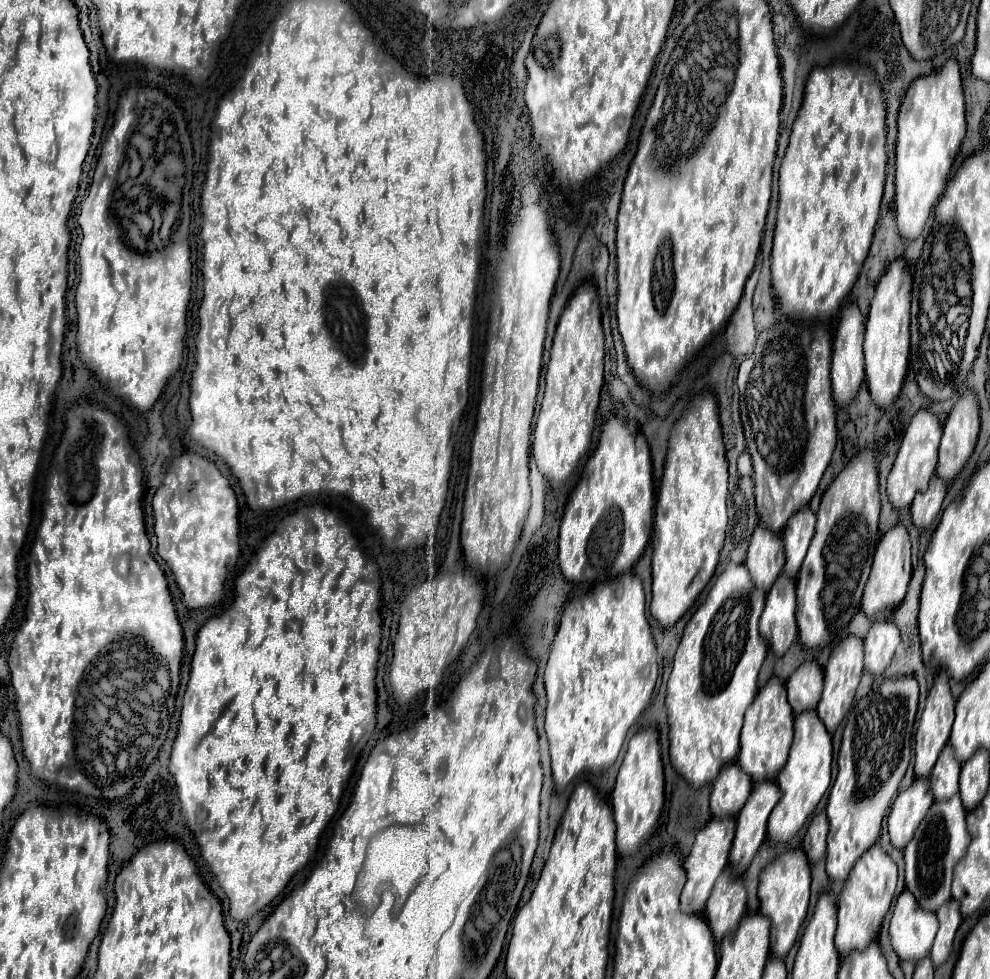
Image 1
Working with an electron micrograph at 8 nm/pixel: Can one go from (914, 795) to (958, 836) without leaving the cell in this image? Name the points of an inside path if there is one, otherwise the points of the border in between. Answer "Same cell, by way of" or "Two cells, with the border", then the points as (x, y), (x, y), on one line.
Two cells, with the border (903, 851), (907, 847), (908, 841), (911, 841), (911, 838), (915, 835), (916, 829), (927, 815), (934, 801)

